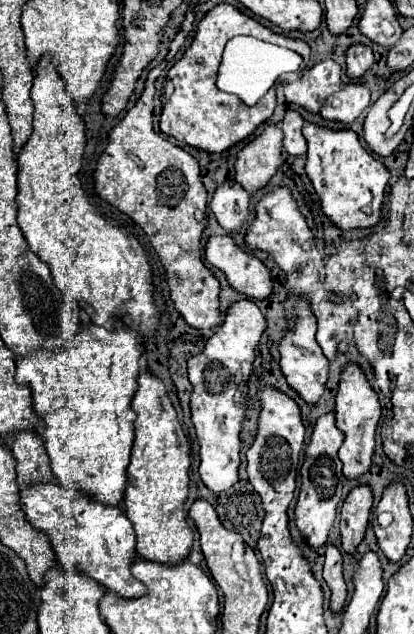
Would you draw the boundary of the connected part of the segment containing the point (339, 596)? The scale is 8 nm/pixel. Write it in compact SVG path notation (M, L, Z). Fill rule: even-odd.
M328 544L324 552L324 580L332 590L330 606L332 610L342 610L346 602L346 582L342 578L342 554L336 546Z

